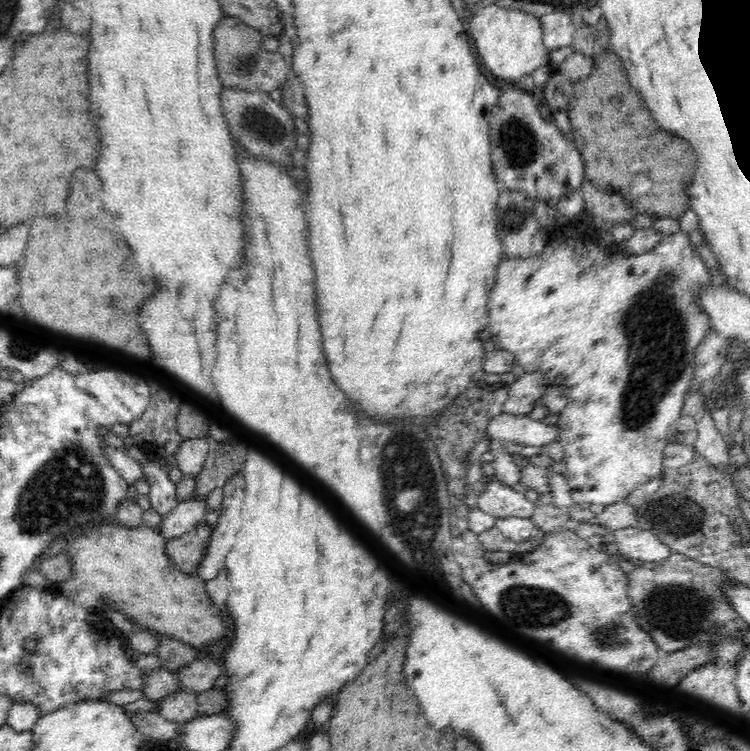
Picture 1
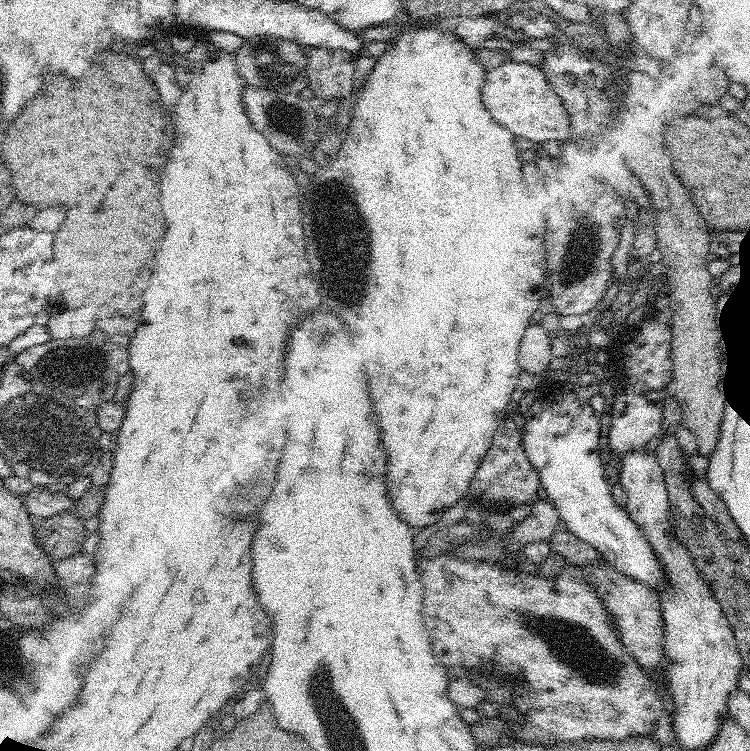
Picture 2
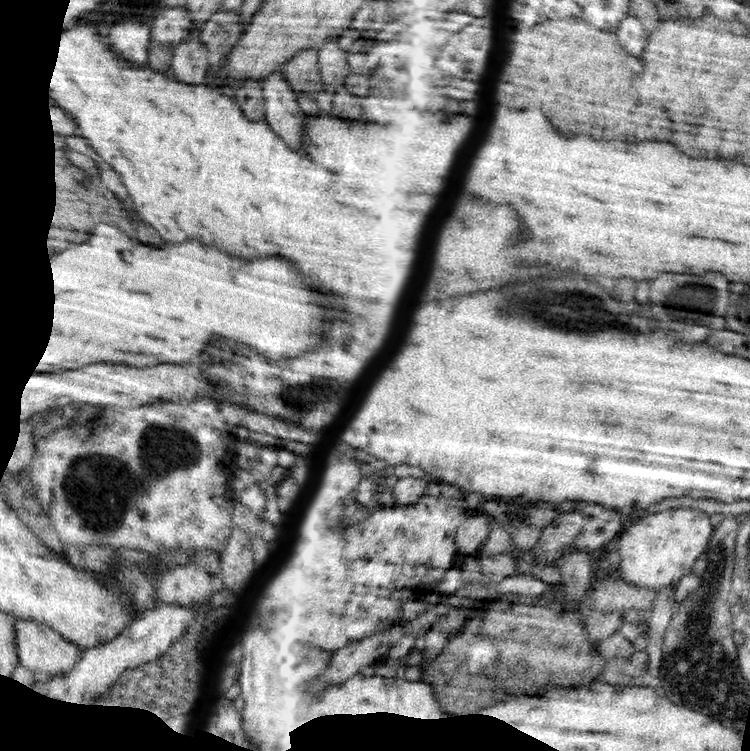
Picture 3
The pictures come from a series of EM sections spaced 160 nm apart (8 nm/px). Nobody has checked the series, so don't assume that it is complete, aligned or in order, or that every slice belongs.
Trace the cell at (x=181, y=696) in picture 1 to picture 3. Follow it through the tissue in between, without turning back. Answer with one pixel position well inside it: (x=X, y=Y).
(x=168, y=29)

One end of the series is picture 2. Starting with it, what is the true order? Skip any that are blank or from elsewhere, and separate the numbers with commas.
2, 3, 1

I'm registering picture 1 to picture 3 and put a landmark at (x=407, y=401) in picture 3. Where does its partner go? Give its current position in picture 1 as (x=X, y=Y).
(x=413, y=379)

